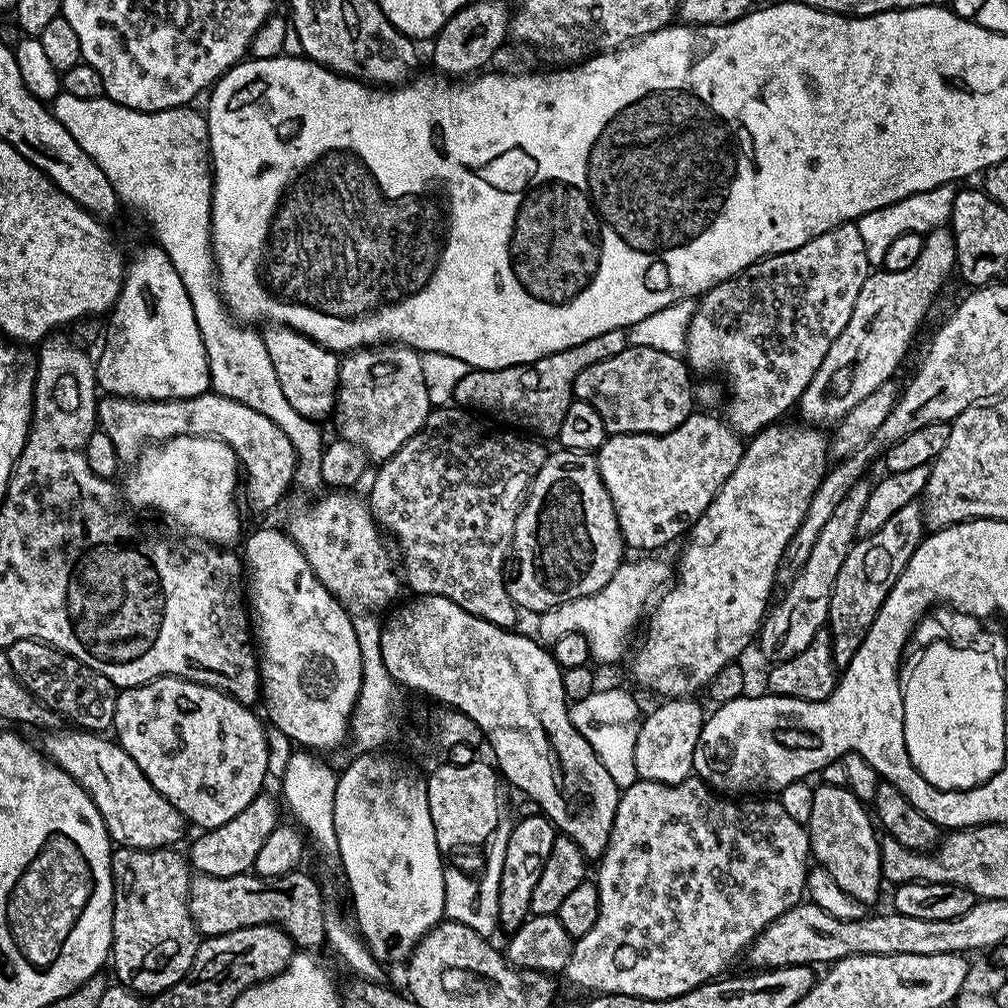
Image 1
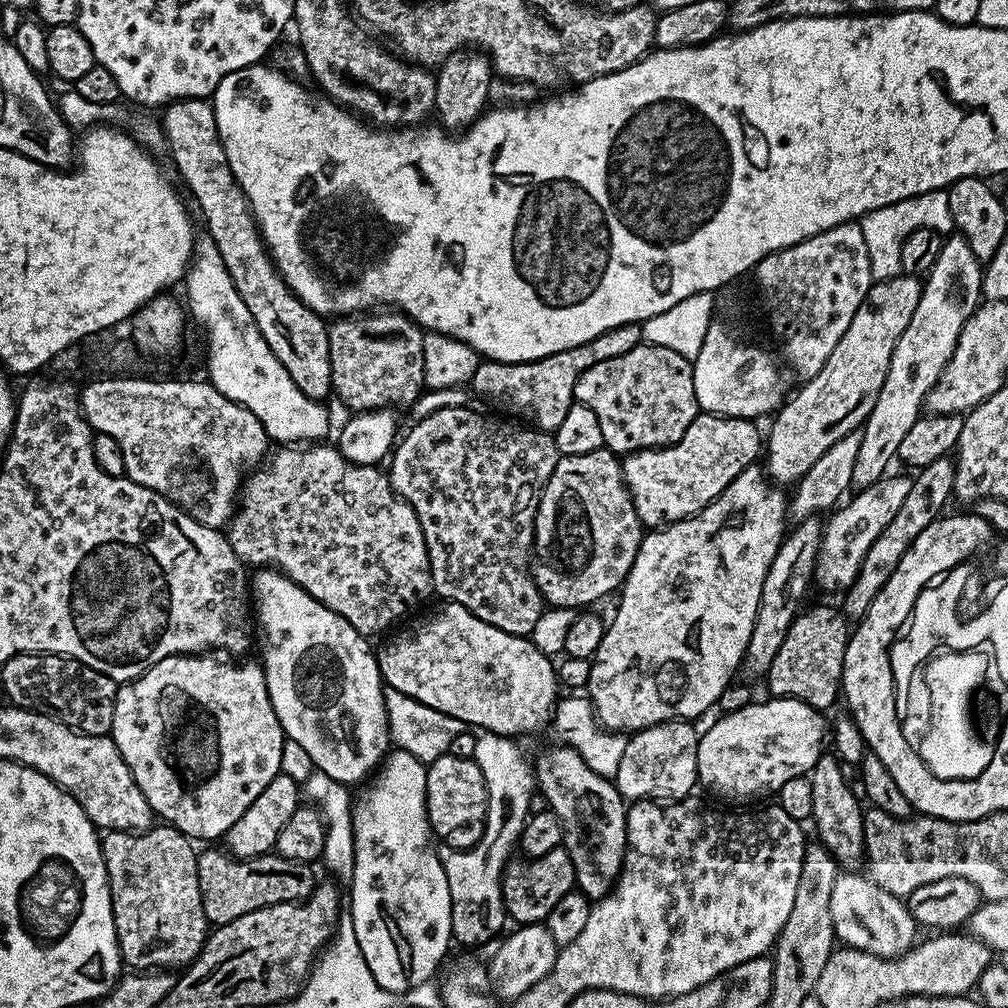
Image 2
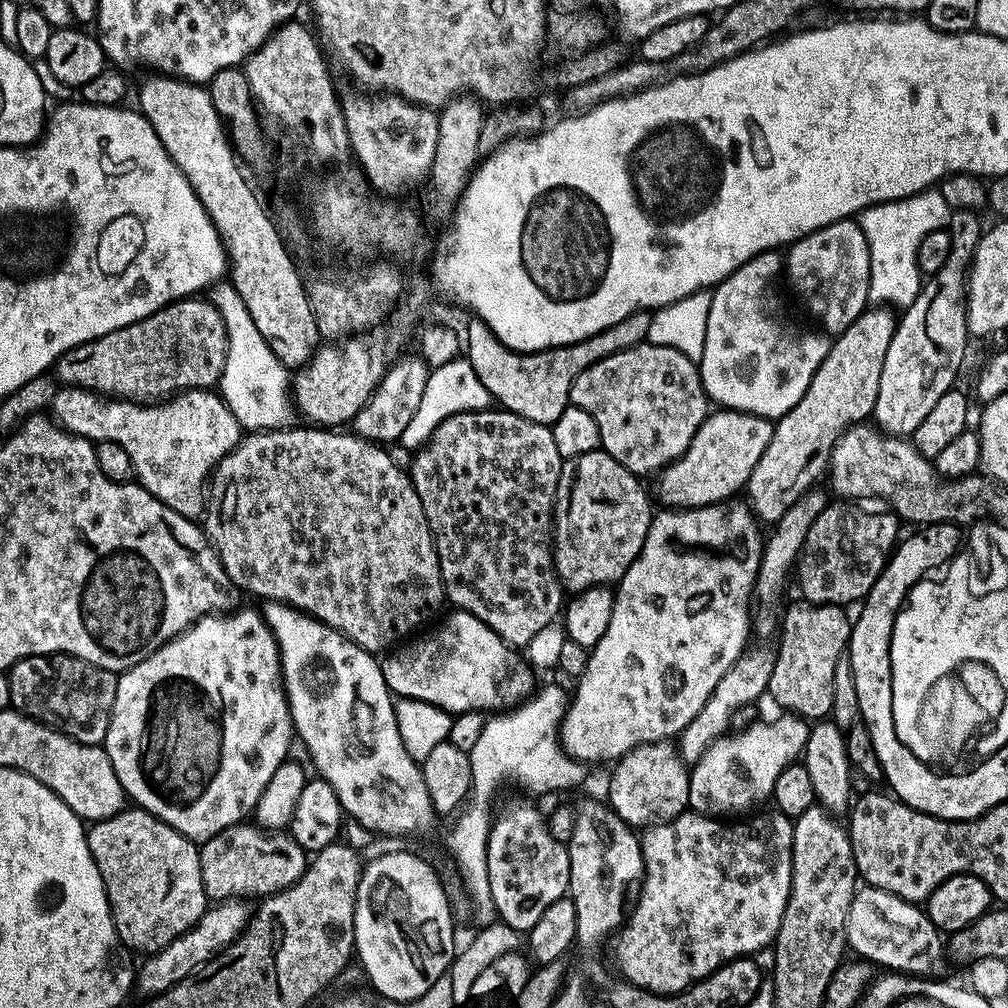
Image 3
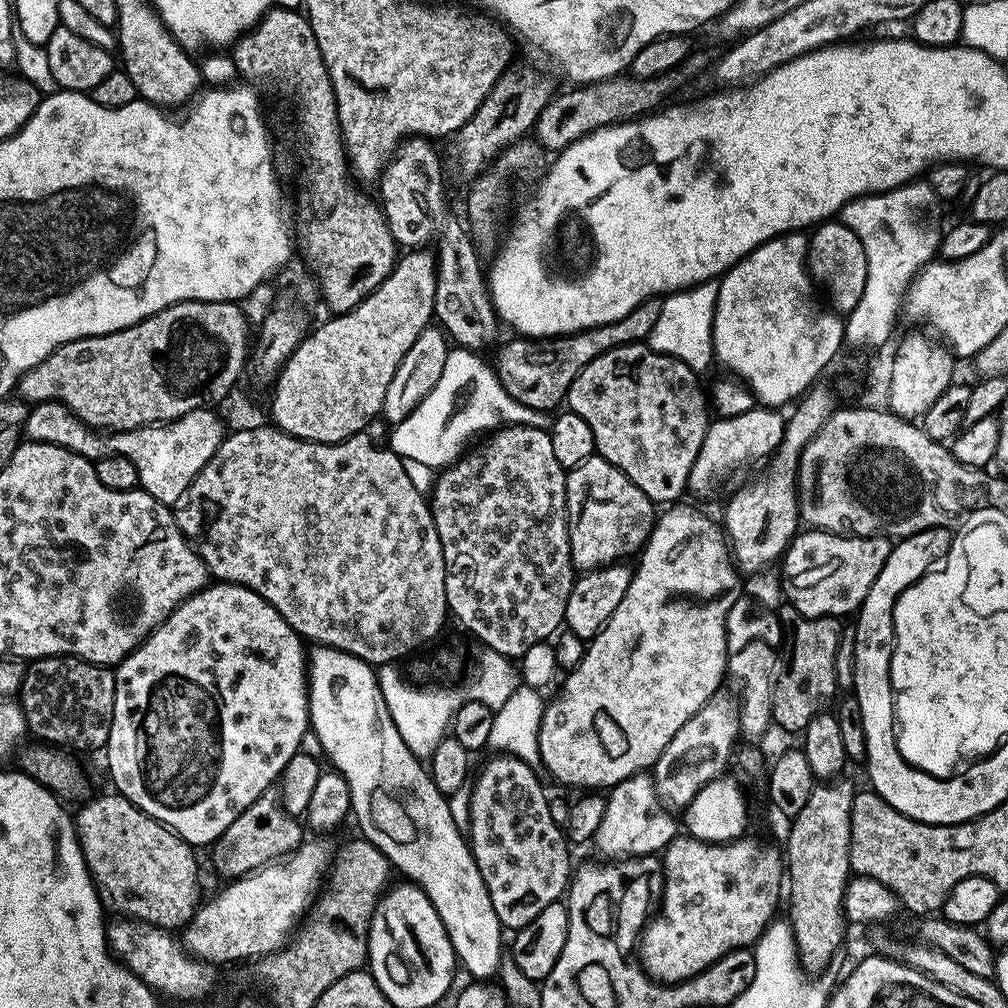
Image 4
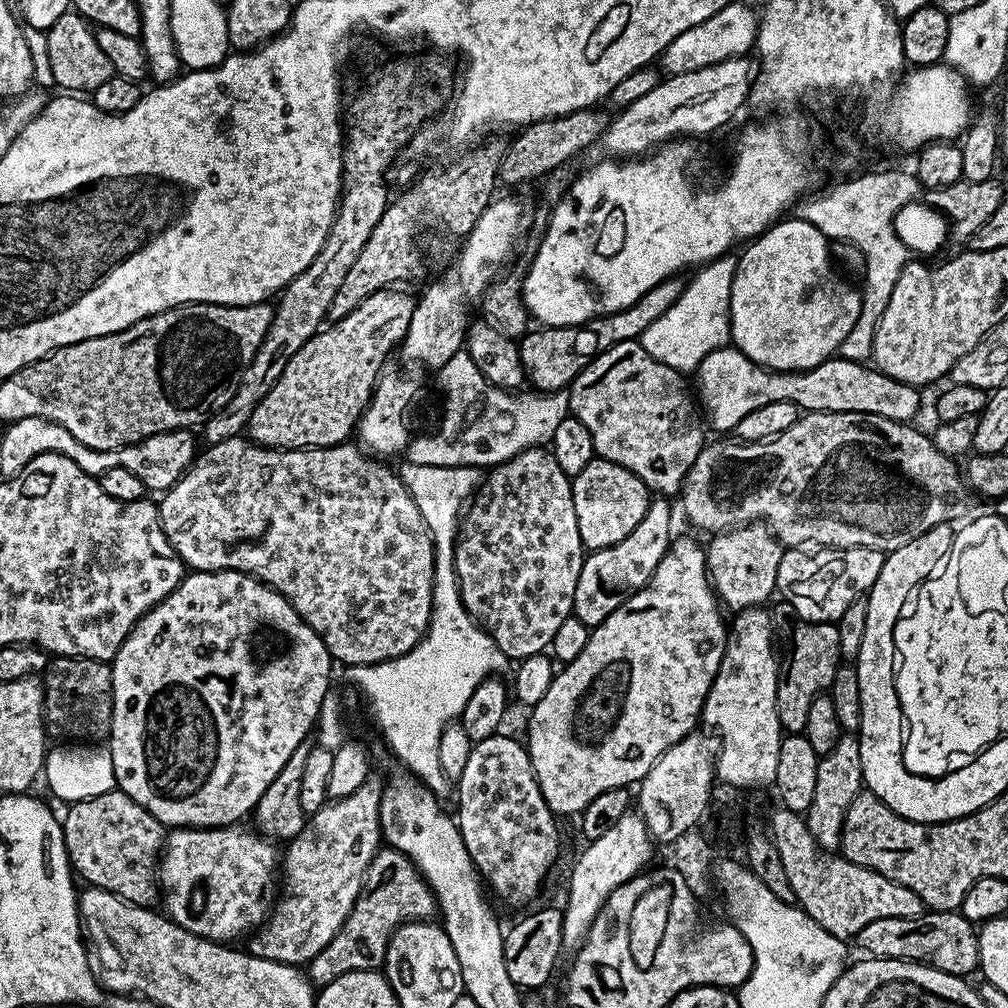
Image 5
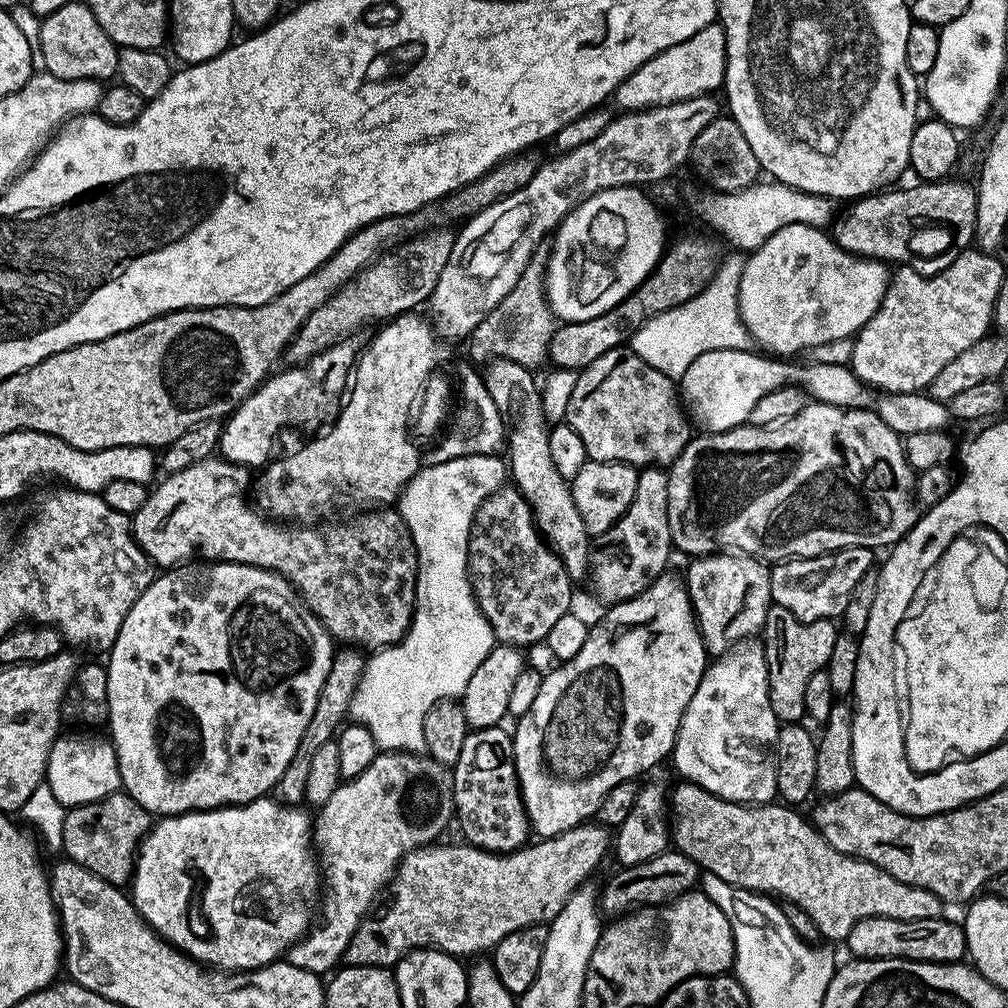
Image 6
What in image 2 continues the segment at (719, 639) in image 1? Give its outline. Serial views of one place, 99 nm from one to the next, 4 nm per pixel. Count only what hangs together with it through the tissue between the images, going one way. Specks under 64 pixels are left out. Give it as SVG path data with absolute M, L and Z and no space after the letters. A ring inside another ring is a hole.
M753 466L742 470L742 474L738 474L738 478L734 478L734 482L730 482L730 486L726 486L726 490L722 490L722 494L718 494L718 498L714 498L710 501L707 506L701 511L696 513L694 516L689 516L687 520L679 520L673 524L667 524L665 528L658 528L649 531L645 535L641 542L638 554L634 558L634 566L630 566L630 574L625 578L622 587L619 589L618 597L620 596L620 605L616 608L616 613L613 614L612 620L610 616L610 623L604 629L604 637L602 638L602 646L598 646L596 653L592 655L592 669L590 670L590 678L588 679L588 686L586 689L586 695L592 702L592 710L596 714L596 719L600 721L603 727L618 732L621 734L631 734L634 732L640 732L643 728L649 728L655 724L661 724L667 720L686 720L689 722L695 721L695 716L703 714L707 708L715 709L719 702L719 696L723 691L727 690L728 686L733 683L734 677L732 675L736 672L736 667L739 669L744 663L744 652L748 649L748 643L750 642L750 630L754 630L754 618L758 614L758 602L762 598L762 582L766 582L766 570L770 570L770 562L774 562L774 554L778 554L780 544L784 541L786 535L786 527L784 528L784 522L789 519L788 506L790 503L789 497L784 496L785 489L777 486L770 479L767 471L763 467Z

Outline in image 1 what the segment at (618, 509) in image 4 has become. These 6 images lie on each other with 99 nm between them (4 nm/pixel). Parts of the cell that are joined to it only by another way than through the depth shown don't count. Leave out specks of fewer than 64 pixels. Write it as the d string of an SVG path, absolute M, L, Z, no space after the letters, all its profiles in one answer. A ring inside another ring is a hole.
M557 449L549 455L532 479L530 491L525 495L518 518L514 522L514 538L510 555L506 561L504 585L517 609L539 614L557 608L562 602L574 598L593 596L610 578L614 570L625 563L626 545L620 536L617 512L602 482L595 455L590 452L574 452L568 449Z

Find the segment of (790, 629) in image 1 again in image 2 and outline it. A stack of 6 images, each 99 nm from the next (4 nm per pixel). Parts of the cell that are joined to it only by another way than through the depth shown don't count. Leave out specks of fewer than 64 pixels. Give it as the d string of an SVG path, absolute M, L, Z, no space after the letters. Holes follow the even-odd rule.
M957 232L947 235L941 243L934 266L923 281L923 292L919 296L917 309L894 346L890 370L879 390L874 409L862 426L862 445L858 448L857 461L854 462L851 475L855 491L868 489L889 471L891 460L897 457L899 443L910 427L914 426L914 422L919 420L925 397L937 384L942 370L953 356L962 326L979 308L982 293L982 262L963 235Z

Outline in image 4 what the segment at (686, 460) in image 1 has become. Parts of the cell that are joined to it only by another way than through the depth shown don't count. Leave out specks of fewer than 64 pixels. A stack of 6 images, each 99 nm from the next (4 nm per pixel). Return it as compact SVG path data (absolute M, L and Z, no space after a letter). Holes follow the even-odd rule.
M754 406L737 416L713 419L706 430L706 438L702 438L698 458L694 458L687 491L704 496L715 484L722 483L735 468L742 467L751 456L756 460L762 459L761 461L771 457L776 447L784 441L786 416L780 412L783 411L772 406Z

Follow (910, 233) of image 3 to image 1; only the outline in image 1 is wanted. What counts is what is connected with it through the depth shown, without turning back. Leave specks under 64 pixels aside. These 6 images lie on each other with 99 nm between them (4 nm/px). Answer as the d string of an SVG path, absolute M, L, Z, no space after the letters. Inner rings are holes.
M955 183L934 186L934 190L915 192L890 206L882 206L878 210L870 210L855 221L858 234L862 234L862 242L866 245L866 258L869 265L883 265L886 249L894 242L894 238L902 238L907 232L927 234L934 229L947 225L952 219L952 207L958 191Z

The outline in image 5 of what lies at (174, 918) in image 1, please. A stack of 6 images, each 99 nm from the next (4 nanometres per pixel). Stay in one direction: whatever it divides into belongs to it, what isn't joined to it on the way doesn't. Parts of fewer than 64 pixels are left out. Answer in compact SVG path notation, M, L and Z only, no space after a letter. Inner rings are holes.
M119 790L98 794L98 798L77 800L67 808L62 823L73 873L81 881L84 879L85 885L101 888L143 908L153 907L162 896L158 865L166 843L165 825Z

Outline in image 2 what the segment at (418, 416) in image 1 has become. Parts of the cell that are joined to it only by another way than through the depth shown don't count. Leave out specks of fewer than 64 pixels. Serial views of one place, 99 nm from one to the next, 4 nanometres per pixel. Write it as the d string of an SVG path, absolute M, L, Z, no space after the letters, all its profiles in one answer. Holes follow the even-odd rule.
M372 310L328 324L332 392L353 413L405 404L411 406L424 388L422 342L426 332L399 310Z

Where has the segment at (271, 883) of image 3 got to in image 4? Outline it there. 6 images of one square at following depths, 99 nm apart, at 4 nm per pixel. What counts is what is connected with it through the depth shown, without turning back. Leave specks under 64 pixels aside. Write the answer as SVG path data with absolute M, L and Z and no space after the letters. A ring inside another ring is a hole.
M269 790L262 793L250 806L246 806L246 810L242 810L242 814L238 814L238 818L234 818L234 822L230 822L230 826L226 826L216 843L211 845L212 864L222 875L228 876L224 878L249 876L251 872L257 872L273 860L282 860L291 855L305 839L305 825L284 809L279 791Z

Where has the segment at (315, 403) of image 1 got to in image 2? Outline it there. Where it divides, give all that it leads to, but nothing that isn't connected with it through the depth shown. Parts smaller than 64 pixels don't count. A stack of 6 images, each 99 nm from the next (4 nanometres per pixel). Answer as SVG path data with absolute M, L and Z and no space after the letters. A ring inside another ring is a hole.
M201 98L199 100L174 100L171 104L163 109L164 124L162 123L162 136L166 141L166 148L168 144L168 152L172 155L172 164L176 167L178 175L184 179L186 187L192 191L192 196L196 199L196 204L200 207L200 212L204 215L204 224L207 235L212 237L214 246L218 246L218 254L222 254L222 262L226 262L226 270L230 270L230 278L234 278L234 286L238 290L238 294L242 294L242 302L246 302L246 306L250 310L250 314L254 314L254 322L258 326L258 330L262 334L262 338L266 338L266 346L270 346L270 350L274 350L274 358L278 358L278 362L282 362L282 366L286 366L286 374L290 374L290 378L294 382L294 386L298 386L298 390L302 394L311 398L311 400L323 401L324 395L329 395L332 392L332 371L330 370L330 342L328 341L328 324L325 317L320 316L314 310L310 310L301 302L298 297L293 294L287 286L285 286L283 279L276 270L276 265L270 259L267 248L264 247L259 231L256 227L256 219L252 217L252 210L248 206L248 200L244 196L244 192L238 186L238 182L234 178L234 174L230 170L230 166L226 162L226 150L220 141L220 135L216 129L216 119L214 118L214 110L211 103L207 99Z

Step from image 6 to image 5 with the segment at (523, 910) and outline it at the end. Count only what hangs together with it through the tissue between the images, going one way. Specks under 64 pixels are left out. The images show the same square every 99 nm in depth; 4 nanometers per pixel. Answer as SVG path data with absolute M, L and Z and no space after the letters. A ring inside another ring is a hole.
M381 847L368 866L364 877L363 892L354 902L353 910L346 918L344 925L338 930L336 937L306 965L306 975L313 985L323 986L334 982L334 978L342 978L342 974L351 972L370 972L379 969L384 963L384 955L393 932L402 924L424 922L437 915L436 895L431 886L420 875L420 871L412 864L408 856L403 856L396 848Z

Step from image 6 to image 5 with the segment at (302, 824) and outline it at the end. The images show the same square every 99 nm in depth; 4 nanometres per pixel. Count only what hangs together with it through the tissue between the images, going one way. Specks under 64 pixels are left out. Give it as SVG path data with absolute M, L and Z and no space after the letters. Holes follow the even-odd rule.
M244 827L178 828L167 833L158 865L162 904L170 919L190 934L217 942L236 942L239 936L247 937L267 921L270 914L262 914L262 910L270 908L262 906L270 905L254 900L264 884L277 883L278 848L251 827Z

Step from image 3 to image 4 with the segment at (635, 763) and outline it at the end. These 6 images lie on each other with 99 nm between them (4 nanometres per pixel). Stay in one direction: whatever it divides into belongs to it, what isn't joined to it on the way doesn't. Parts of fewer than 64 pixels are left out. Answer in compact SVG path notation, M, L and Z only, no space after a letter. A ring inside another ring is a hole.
M637 774L615 784L606 796L606 814L598 826L594 847L609 861L663 853L678 835L678 820L660 803L651 775Z

